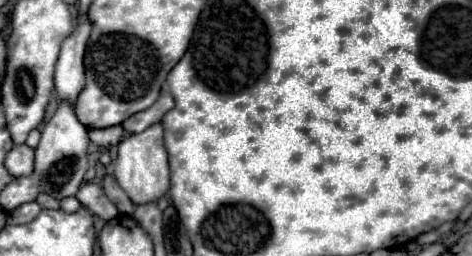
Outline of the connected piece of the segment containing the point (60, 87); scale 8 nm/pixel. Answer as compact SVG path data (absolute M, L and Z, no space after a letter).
M87 17L75 25L75 31L61 45L61 53L55 65L55 93L57 103L69 103L75 107L77 97L85 85L85 69L83 69L83 53L89 39L89 21Z

